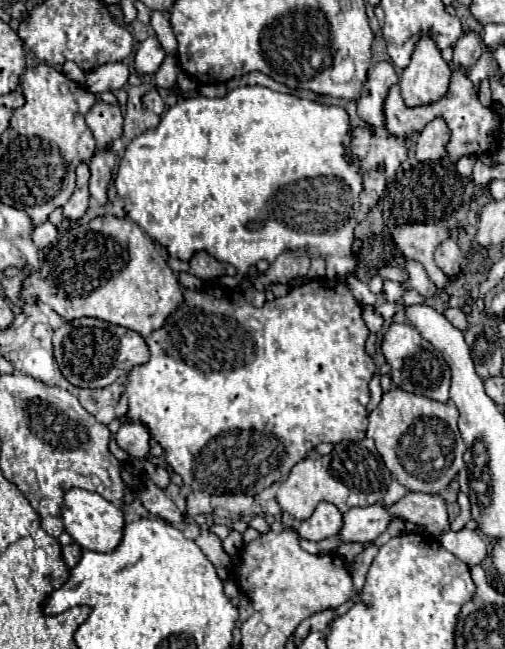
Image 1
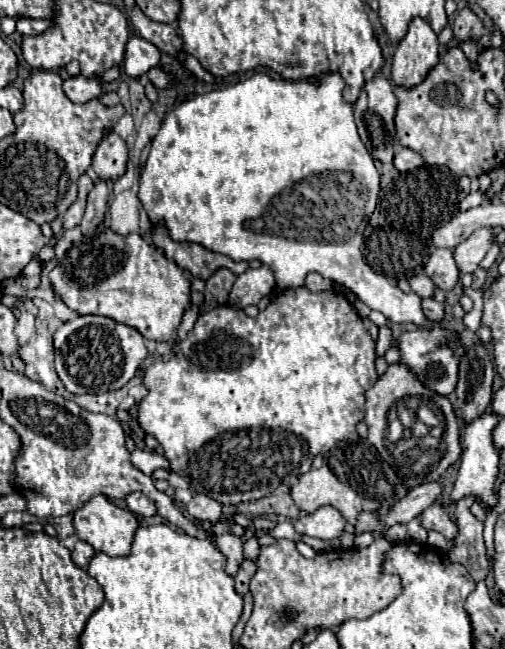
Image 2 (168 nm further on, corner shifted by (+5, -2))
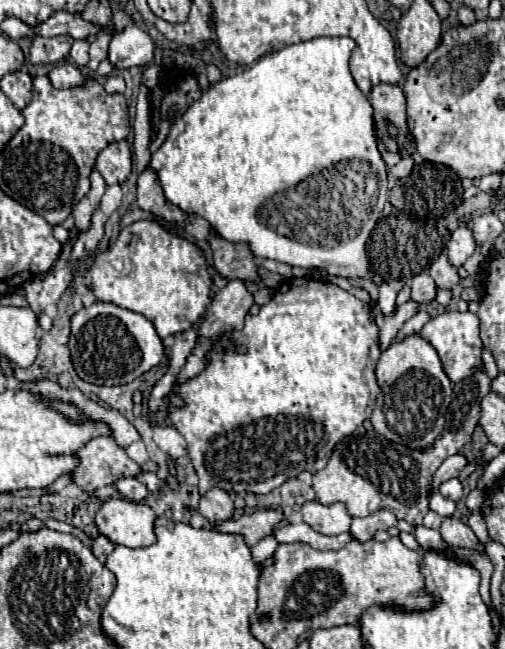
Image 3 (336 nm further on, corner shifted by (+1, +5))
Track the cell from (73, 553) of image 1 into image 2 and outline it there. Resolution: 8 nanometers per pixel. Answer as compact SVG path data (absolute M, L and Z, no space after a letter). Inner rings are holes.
M78 542L76 548L72 550L72 562L78 568L86 568L92 556L94 556L94 548L90 544L86 544L86 542Z

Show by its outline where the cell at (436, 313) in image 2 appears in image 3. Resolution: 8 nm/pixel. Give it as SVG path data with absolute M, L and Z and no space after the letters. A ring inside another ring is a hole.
M420 273L412 279L412 299L418 301L418 303L428 303L436 297L436 285L434 285L434 279L428 275L428 273Z

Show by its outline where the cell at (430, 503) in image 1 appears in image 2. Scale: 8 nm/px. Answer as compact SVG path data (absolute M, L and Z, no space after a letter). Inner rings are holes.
M438 502L430 504L430 506L420 514L420 524L422 524L422 528L426 528L426 530L442 532L448 540L456 538L456 534L458 534L456 524L450 520L450 516L444 512L444 508L442 508Z

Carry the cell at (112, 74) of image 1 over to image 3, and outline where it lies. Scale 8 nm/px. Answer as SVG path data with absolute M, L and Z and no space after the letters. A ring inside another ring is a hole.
M58 63L50 73L48 73L48 79L50 83L56 87L56 89L68 89L68 87L76 87L76 85L82 85L84 83L84 75L82 71L72 65L72 63Z

